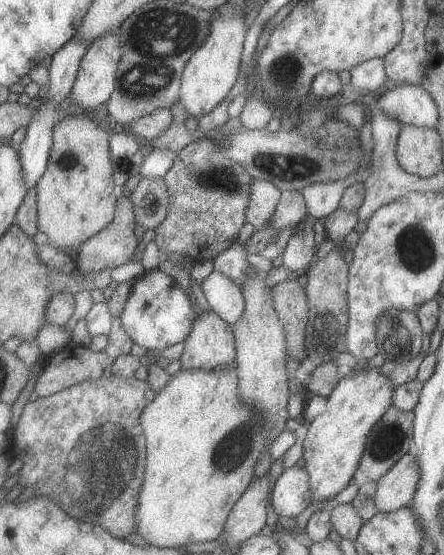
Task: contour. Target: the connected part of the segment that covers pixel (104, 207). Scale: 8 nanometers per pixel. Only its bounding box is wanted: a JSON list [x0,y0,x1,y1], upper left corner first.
[35,115,119,251]

